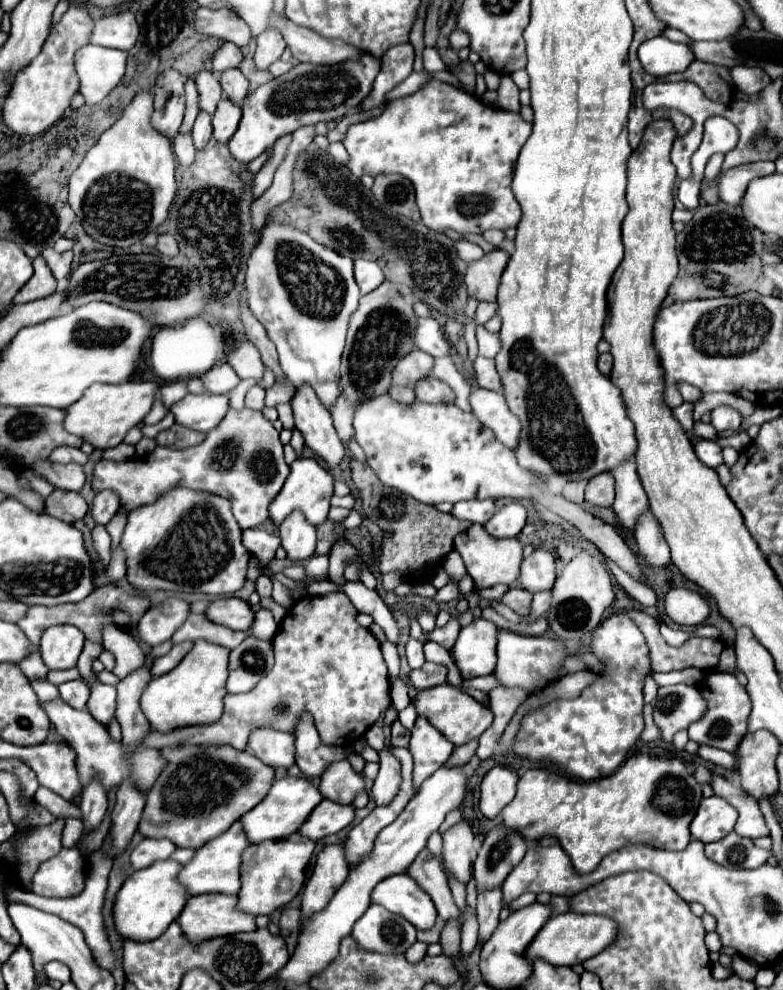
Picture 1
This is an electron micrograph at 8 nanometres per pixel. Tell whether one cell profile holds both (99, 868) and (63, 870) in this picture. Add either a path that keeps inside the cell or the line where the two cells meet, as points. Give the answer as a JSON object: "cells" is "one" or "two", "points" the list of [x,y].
{"cells":"two","points":[[32,892],[47,898],[68,898],[79,895],[84,888],[85,876],[87,873],[87,860]]}

